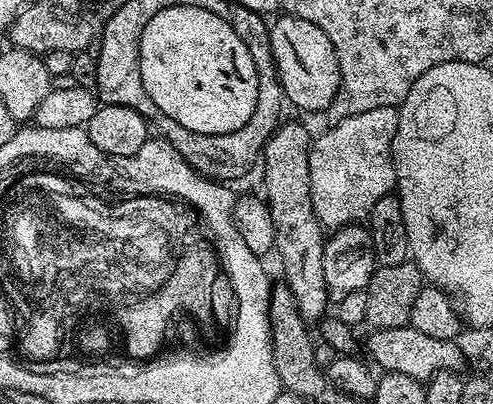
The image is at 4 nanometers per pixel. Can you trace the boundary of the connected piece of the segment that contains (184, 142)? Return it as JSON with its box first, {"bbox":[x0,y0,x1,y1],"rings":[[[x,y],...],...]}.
{"bbox":[138,81,285,181],"rings":[[[259,81],[258,96],[255,99],[255,110],[251,113],[251,120],[247,121],[241,129],[225,134],[195,133],[163,113],[152,99],[141,103],[145,109],[140,109],[138,113],[156,132],[159,131],[158,136],[172,145],[172,149],[183,157],[193,171],[214,181],[235,181],[260,160],[266,141],[273,135],[282,120],[281,109],[283,105],[285,106],[285,98],[284,91],[279,85],[266,85]]]}

